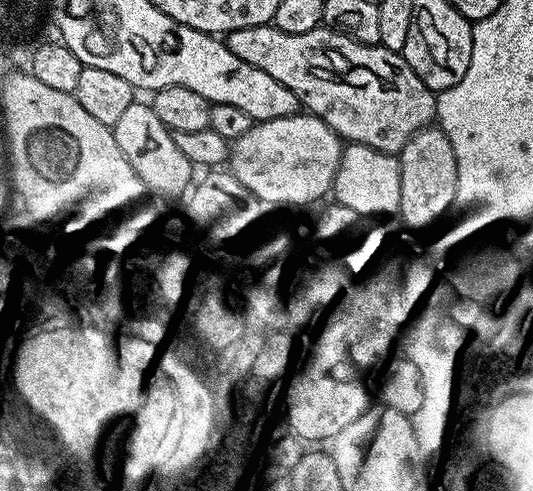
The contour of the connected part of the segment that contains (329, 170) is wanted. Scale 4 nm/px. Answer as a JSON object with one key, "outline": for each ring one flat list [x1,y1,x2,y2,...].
{"outline":[[297,114,253,123,246,134,231,141,227,167,250,194,260,199,261,205,312,204,331,193,341,151,340,137,324,120]]}

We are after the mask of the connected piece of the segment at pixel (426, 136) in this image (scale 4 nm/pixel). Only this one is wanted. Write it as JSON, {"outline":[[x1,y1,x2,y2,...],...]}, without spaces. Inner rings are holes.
{"outline":[[429,126,418,130,406,146,398,154,400,169,402,170,402,186,398,193,400,211,398,220,401,220,408,228,428,228,435,220,440,220,451,209,456,202,456,191,458,190,458,166,454,158,454,146,450,146,450,138,446,138,444,131,438,126]]}

